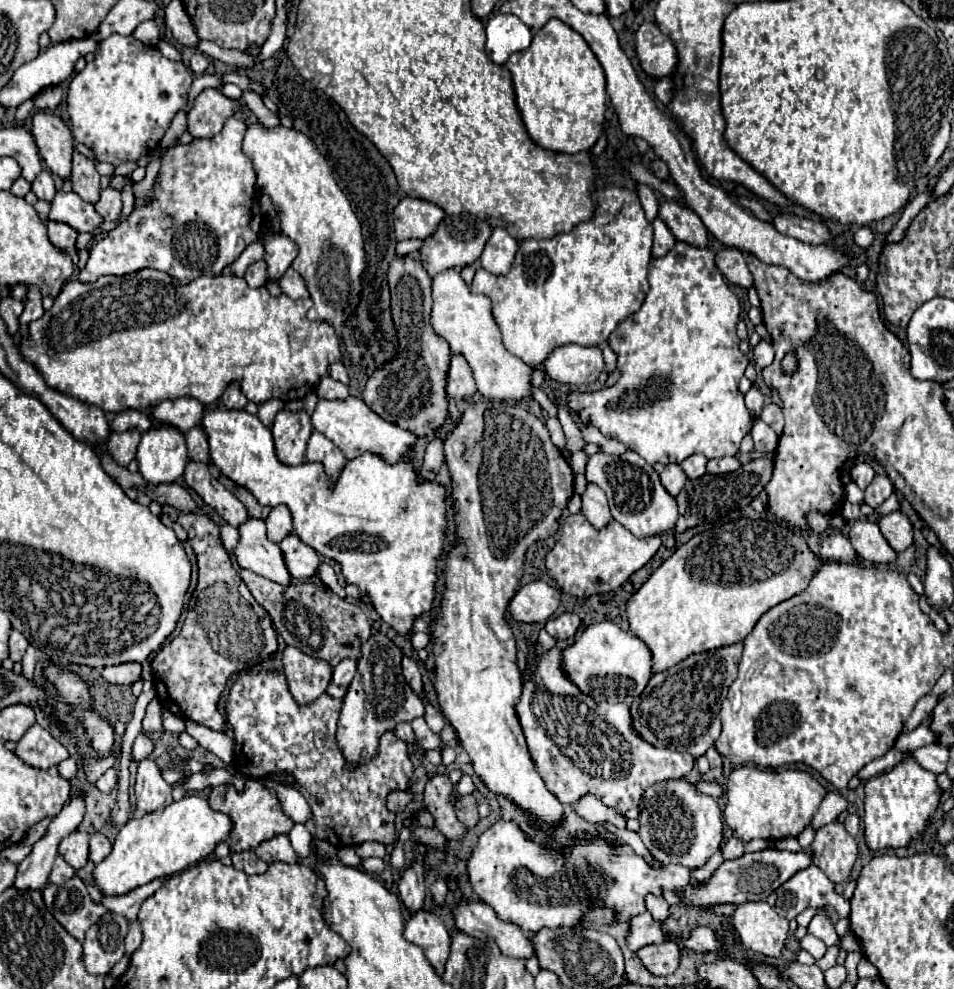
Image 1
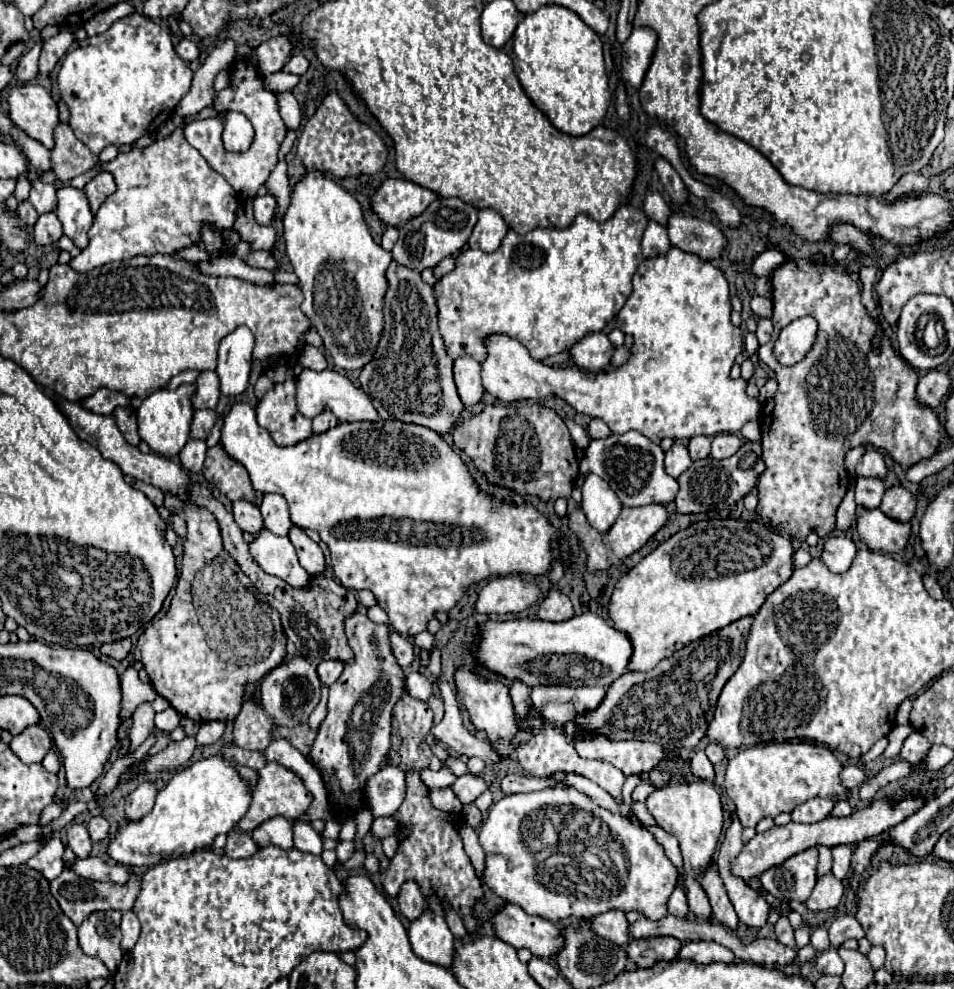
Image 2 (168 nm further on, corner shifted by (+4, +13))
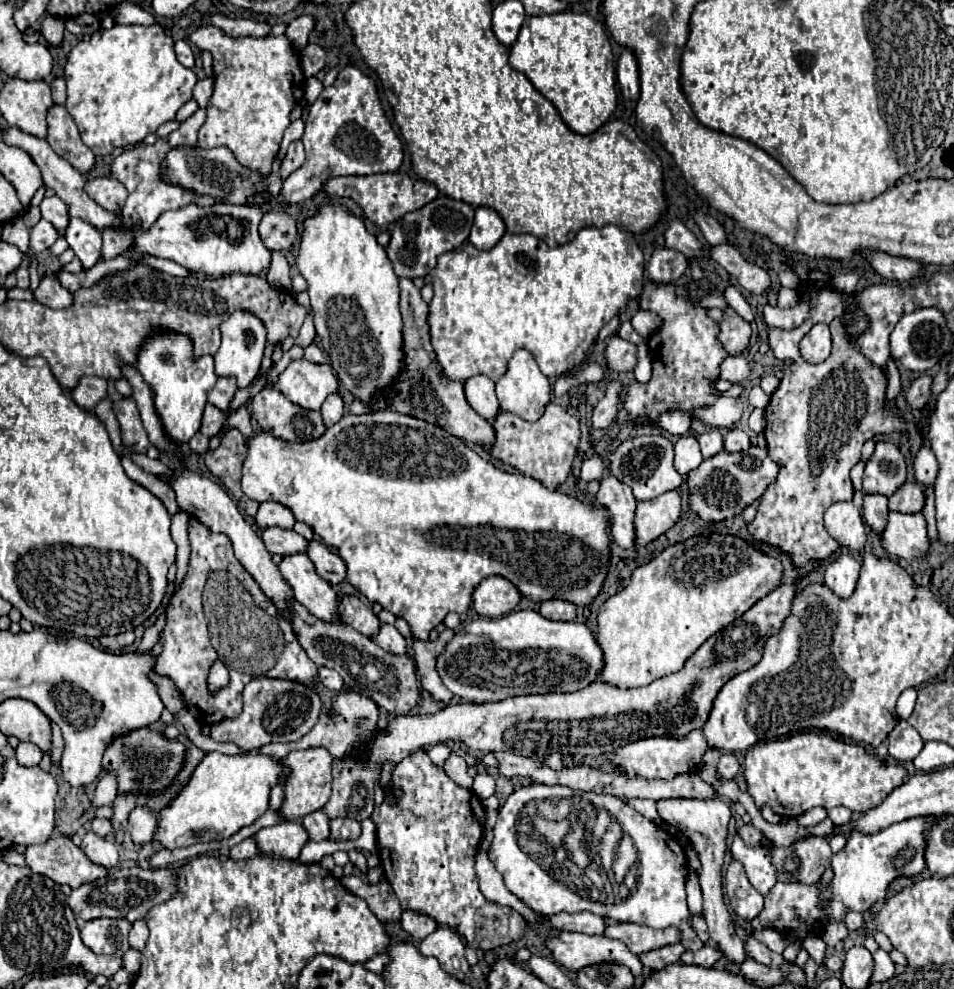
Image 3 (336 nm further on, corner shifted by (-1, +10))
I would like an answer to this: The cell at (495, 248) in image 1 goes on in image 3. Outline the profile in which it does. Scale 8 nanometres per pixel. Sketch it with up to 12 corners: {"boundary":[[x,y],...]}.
{"boundary":[[475,208],[469,242],[489,250],[505,234],[493,208]]}

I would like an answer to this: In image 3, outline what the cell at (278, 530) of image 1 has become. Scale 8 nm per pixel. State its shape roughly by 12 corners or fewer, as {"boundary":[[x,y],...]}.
{"boundary":[[263,502],[255,522],[259,528],[293,528],[295,516],[279,502]]}

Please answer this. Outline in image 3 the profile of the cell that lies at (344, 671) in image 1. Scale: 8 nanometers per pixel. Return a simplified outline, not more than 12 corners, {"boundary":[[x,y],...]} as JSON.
{"boundary":[[319,668],[321,684],[339,692],[343,678],[331,668]]}

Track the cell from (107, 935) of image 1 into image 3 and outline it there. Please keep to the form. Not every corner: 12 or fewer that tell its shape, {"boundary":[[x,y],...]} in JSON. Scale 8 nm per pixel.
{"boundary":[[95,918],[81,940],[95,954],[123,956],[131,922]]}

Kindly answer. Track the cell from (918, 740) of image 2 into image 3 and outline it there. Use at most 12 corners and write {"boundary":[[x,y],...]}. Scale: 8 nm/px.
{"boundary":[[907,720],[889,734],[889,754],[897,762],[911,762],[923,740]]}

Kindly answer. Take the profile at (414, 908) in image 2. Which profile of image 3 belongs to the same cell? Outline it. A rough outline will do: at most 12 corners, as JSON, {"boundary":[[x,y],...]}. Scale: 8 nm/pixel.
{"boundary":[[405,910],[401,926],[415,940],[423,940],[437,922],[425,914]]}

